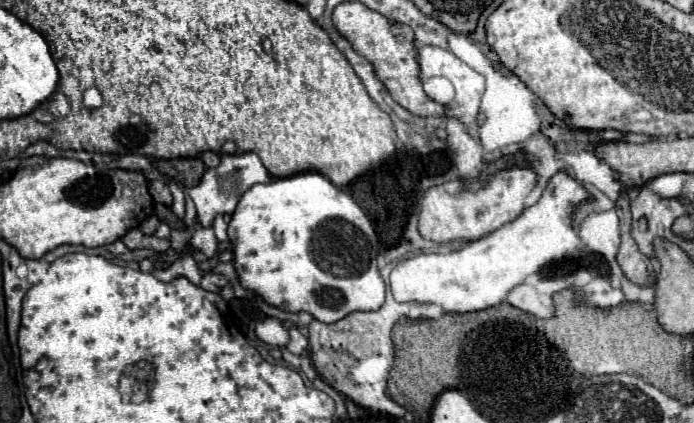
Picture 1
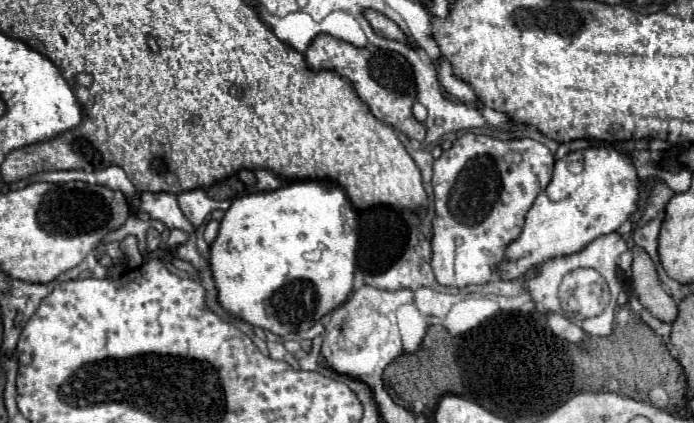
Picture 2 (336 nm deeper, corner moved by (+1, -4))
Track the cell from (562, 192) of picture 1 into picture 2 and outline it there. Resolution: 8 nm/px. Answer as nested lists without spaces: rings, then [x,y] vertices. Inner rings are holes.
[[[589,147],[565,155],[555,163],[547,189],[541,191],[531,205],[523,233],[507,247],[499,271],[501,277],[517,279],[547,259],[577,253],[593,239],[617,231],[617,227],[637,211],[639,187],[641,181],[633,159],[623,151]]]

